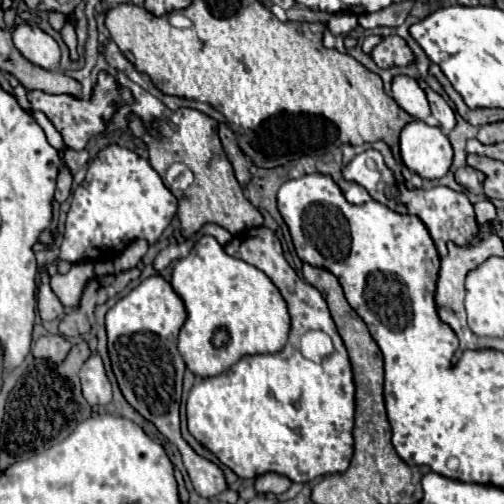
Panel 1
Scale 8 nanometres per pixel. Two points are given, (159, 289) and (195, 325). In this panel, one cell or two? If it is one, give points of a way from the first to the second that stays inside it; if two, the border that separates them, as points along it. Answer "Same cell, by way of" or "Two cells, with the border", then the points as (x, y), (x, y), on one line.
Two cells, with the border (170, 281), (175, 293), (185, 302), (187, 310), (185, 324), (181, 327), (178, 336), (178, 350), (185, 362), (186, 369)

